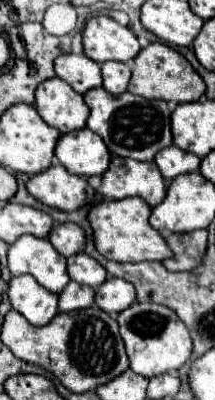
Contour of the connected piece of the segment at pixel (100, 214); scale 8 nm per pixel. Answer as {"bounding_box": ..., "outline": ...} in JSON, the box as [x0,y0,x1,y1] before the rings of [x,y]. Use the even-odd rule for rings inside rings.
{"bounding_box":[89,198,171,262],"outline":[[[123,198],[123,200],[103,200],[89,212],[89,222],[95,234],[95,246],[107,260],[115,262],[145,262],[145,260],[165,260],[171,258],[165,238],[149,224],[151,206],[143,198]]]}

